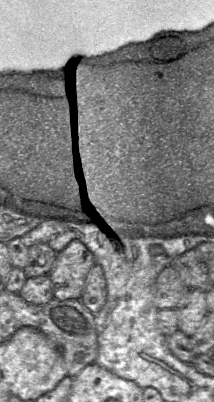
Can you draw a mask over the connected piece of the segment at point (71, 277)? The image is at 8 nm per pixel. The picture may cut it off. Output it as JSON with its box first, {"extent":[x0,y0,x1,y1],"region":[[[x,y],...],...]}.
{"extent":[49,241,96,299],"region":[[[72,241],[55,256],[49,278],[53,284],[53,298],[80,299],[86,277],[96,264],[93,254],[79,241]]]}

